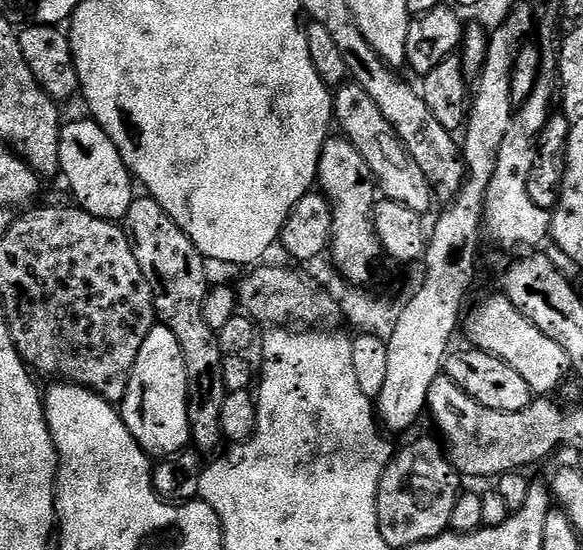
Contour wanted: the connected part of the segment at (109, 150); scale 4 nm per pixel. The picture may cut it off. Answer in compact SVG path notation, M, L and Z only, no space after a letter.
M92 119L85 121L66 120L59 135L60 176L65 177L69 189L73 192L76 208L87 211L104 221L124 222L127 211L135 199L135 178L123 163L115 143Z

